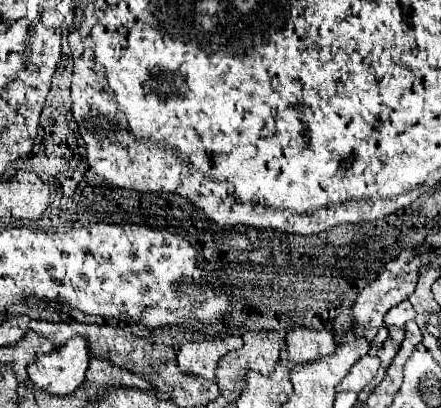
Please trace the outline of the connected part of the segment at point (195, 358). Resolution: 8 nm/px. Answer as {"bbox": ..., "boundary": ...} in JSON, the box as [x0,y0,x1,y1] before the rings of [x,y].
{"bbox":[177,336,243,381],"boundary":[[[230,336],[226,339],[210,339],[202,343],[185,341],[177,353],[179,368],[188,374],[196,374],[214,381],[216,361],[228,353],[243,347],[241,336]]]}

